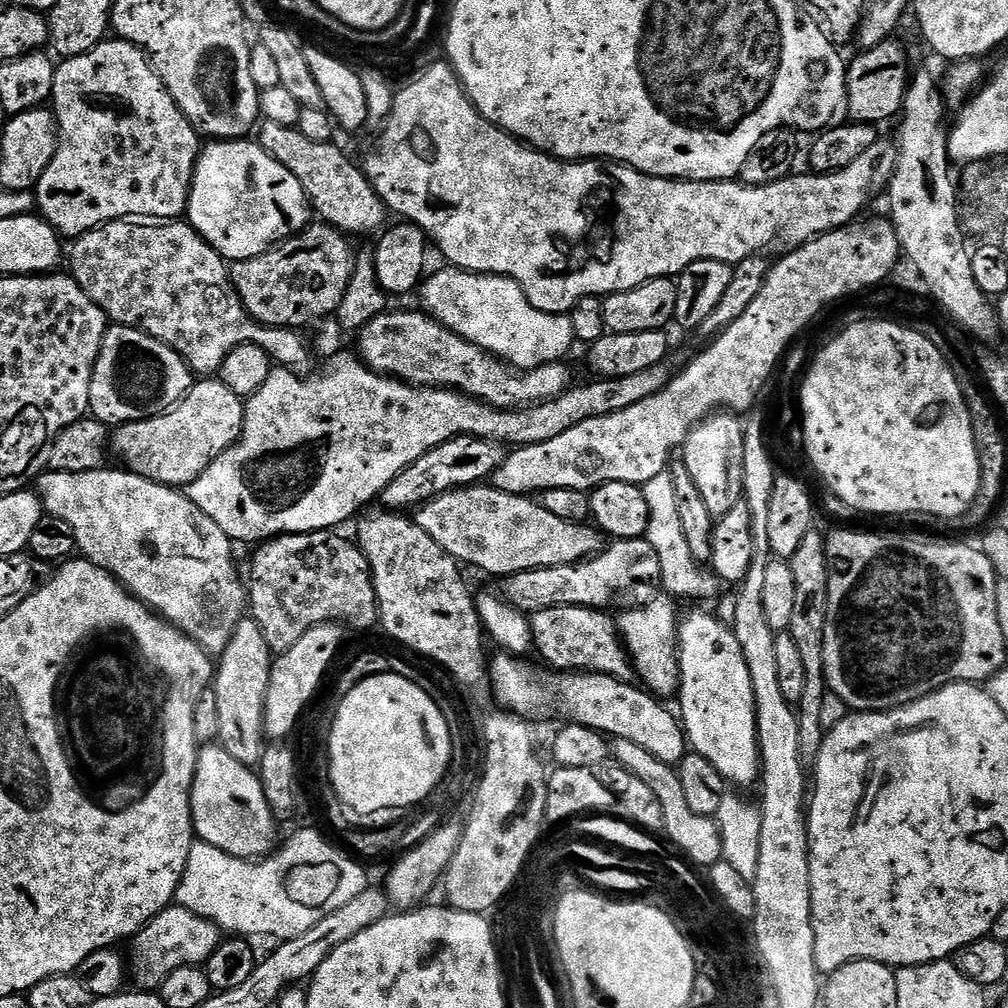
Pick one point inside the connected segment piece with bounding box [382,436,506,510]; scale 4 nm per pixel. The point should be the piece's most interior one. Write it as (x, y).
(465, 461)

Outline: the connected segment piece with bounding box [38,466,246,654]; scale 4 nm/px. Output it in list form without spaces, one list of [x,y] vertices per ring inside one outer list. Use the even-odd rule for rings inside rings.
[[[105,466],[97,468],[94,472],[79,472],[78,474],[70,474],[69,472],[45,471],[39,477],[38,495],[40,503],[43,504],[45,513],[50,516],[57,516],[66,521],[74,530],[74,538],[79,555],[83,559],[88,560],[91,564],[97,564],[99,568],[105,568],[111,576],[115,576],[133,596],[143,600],[149,608],[155,610],[159,615],[163,616],[169,624],[176,625],[181,628],[189,637],[196,641],[205,652],[209,654],[219,654],[224,651],[225,646],[230,642],[230,638],[234,634],[234,630],[238,626],[238,622],[245,619],[246,616],[246,584],[240,581],[240,576],[236,573],[236,564],[232,561],[233,541],[229,540],[228,535],[222,530],[222,526],[218,526],[218,522],[214,522],[214,518],[210,518],[206,514],[202,514],[202,510],[198,510],[198,506],[194,506],[194,502],[183,491],[169,488],[166,484],[159,484],[153,480],[147,480],[144,476],[139,476],[136,472],[127,470],[119,470],[120,472],[111,472],[111,467]]]

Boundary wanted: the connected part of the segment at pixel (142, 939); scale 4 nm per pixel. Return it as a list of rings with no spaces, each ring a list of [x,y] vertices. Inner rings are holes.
[[[169,906],[156,915],[127,945],[126,968],[137,989],[159,990],[162,982],[184,964],[203,965],[220,945],[220,927],[198,914],[179,906]]]

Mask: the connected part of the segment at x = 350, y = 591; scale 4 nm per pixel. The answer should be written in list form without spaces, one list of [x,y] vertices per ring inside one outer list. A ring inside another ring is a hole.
[[[335,531],[326,532],[307,532],[306,534],[294,534],[293,536],[277,536],[267,542],[261,543],[255,549],[256,557],[252,560],[252,584],[250,580],[250,616],[255,620],[256,625],[262,630],[262,638],[266,638],[268,648],[274,654],[279,654],[290,650],[290,646],[294,646],[294,642],[298,642],[298,638],[302,638],[302,634],[306,634],[306,630],[310,630],[319,624],[331,624],[339,622],[341,625],[349,624],[352,628],[376,628],[380,619],[380,606],[376,602],[376,591],[374,590],[374,582],[372,581],[372,567],[368,565],[368,559],[365,558],[364,552],[351,539],[343,540],[342,537],[336,536]]]

